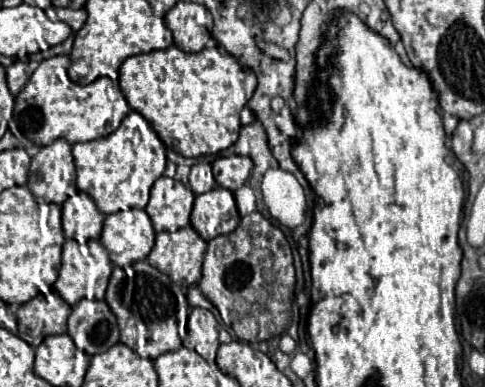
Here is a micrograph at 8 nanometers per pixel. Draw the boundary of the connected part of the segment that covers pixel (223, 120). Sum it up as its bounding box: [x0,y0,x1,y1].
[119,45,255,157]

